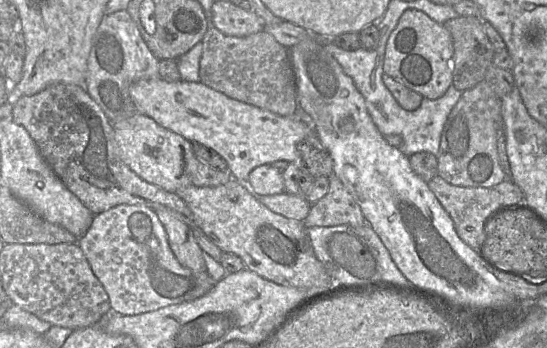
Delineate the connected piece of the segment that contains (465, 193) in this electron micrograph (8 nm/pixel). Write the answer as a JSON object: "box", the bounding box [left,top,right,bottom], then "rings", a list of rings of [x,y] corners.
{"box":[427,175,502,249],"rings":[[[437,175],[427,182],[427,186],[451,217],[460,239],[471,248],[480,249],[487,235],[485,229],[487,220],[501,209],[502,199],[499,192],[494,187],[451,185]]]}

